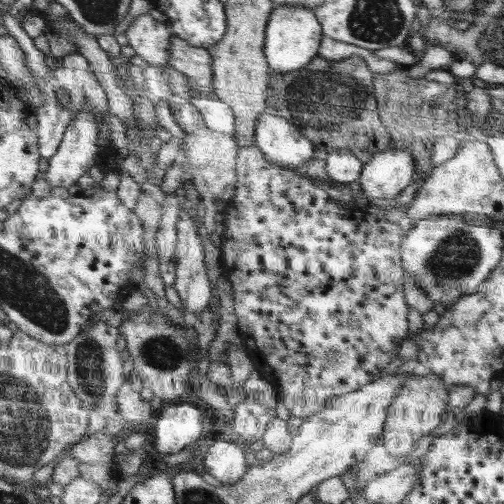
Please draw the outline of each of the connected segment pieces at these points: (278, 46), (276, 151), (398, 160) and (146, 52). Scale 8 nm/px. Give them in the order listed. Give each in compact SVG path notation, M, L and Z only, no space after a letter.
M294 4L275 6L265 29L265 46L263 49L270 74L285 74L307 66L319 52L323 33L312 9Z
M260 113L255 132L254 145L272 165L295 170L313 160L313 143L281 116Z
M388 150L367 160L359 181L368 197L390 200L412 183L413 176L414 164L410 154L404 150Z
M144 14L124 34L128 39L126 44L149 65L166 67L169 64L173 36L168 25L157 22L150 14Z

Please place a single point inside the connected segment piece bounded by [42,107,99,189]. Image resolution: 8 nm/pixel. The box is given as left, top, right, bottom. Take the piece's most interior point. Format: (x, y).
(77, 152)

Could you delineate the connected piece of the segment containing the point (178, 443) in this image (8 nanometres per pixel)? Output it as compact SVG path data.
M189 396L186 402L161 408L154 419L156 439L153 448L163 454L176 454L184 450L185 446L200 438L203 432L202 419L198 402L192 402Z

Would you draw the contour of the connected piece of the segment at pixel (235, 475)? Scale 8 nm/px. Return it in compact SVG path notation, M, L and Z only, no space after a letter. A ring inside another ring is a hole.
M216 440L204 457L205 471L222 483L234 483L246 473L249 457L242 445L228 440Z

